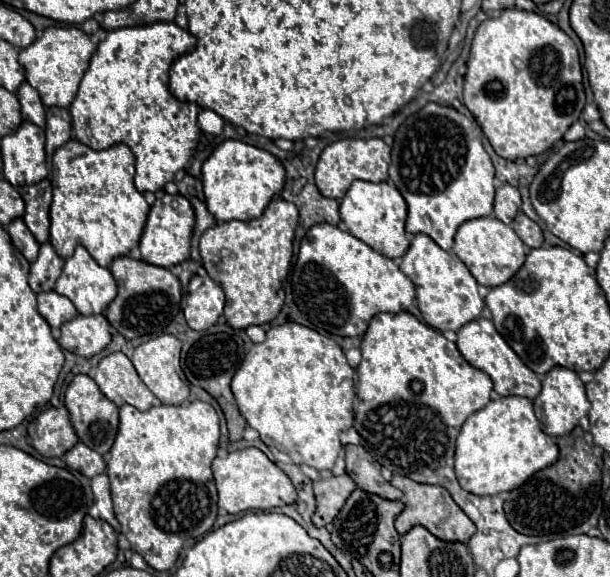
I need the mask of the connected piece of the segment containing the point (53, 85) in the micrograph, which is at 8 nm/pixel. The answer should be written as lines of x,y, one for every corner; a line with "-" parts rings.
49,27
35,43
21,49
19,63
25,69
27,83
41,95
43,105
69,107
77,95
79,83
89,67
95,49
97,45
91,43
91,39
77,27

